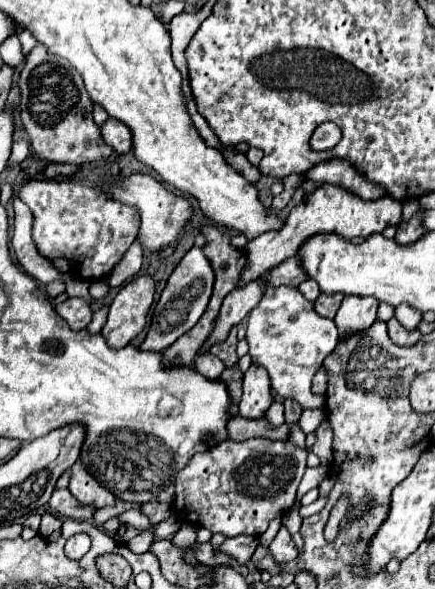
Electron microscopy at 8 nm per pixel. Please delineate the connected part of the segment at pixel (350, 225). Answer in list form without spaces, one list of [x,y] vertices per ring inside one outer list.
[[[321,185],[313,195],[309,195],[305,203],[293,207],[285,225],[279,231],[267,231],[249,241],[249,245],[245,247],[249,257],[249,269],[245,269],[245,277],[241,277],[241,285],[265,275],[281,261],[297,255],[297,249],[303,245],[303,241],[313,237],[313,233],[337,233],[345,239],[367,237],[369,233],[381,233],[385,227],[397,225],[399,221],[401,221],[401,203],[393,201],[389,195],[377,201],[363,201],[341,187]]]

